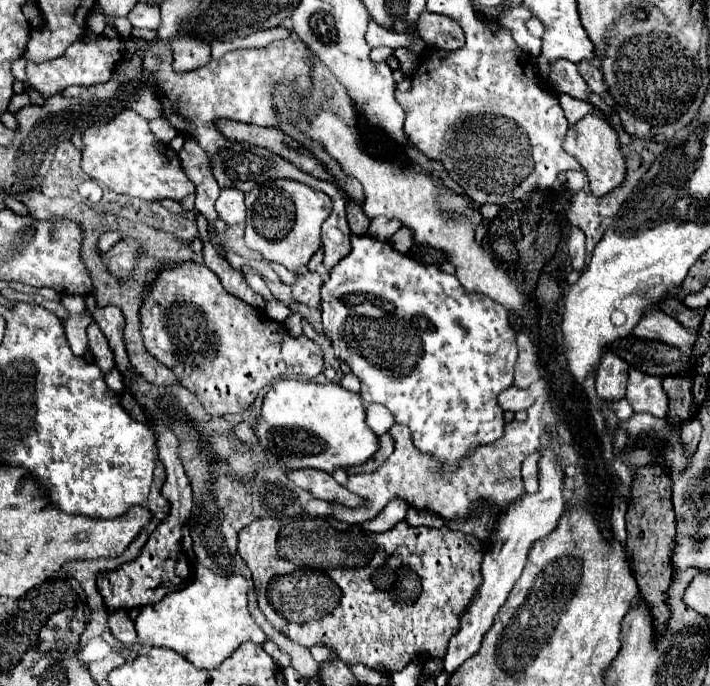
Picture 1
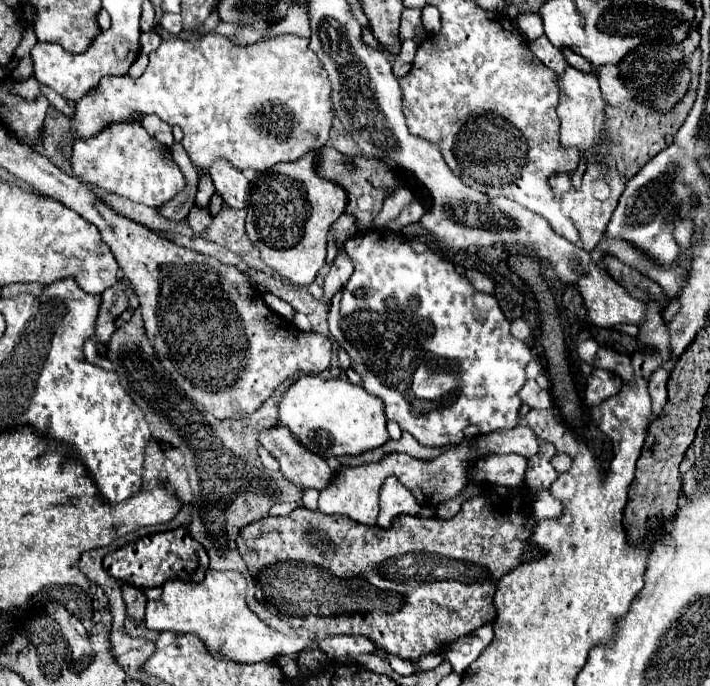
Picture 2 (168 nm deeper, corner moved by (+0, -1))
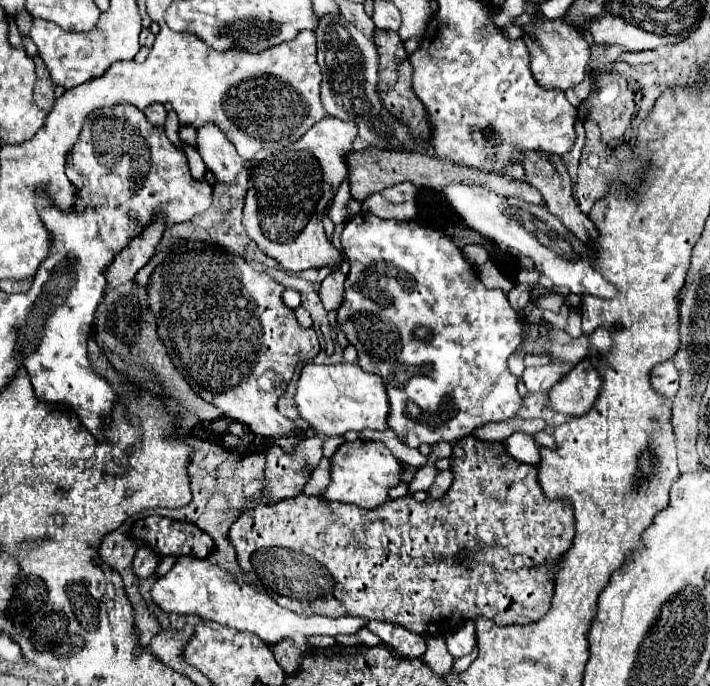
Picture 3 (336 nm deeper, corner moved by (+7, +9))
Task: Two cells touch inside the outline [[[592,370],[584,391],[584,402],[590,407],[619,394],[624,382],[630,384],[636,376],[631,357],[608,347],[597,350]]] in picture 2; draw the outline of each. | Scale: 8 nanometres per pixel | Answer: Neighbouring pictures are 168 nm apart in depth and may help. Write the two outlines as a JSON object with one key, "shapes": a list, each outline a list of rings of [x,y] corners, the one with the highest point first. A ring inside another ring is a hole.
{"shapes":[[[[600,347],[595,354],[594,368],[607,369],[617,373],[623,382],[630,384],[636,374],[632,369],[632,360],[630,356],[616,352],[608,347]]],[[[593,368],[586,379],[584,402],[592,407],[598,406],[611,396],[621,392],[624,385],[623,379],[607,369]]]]}

